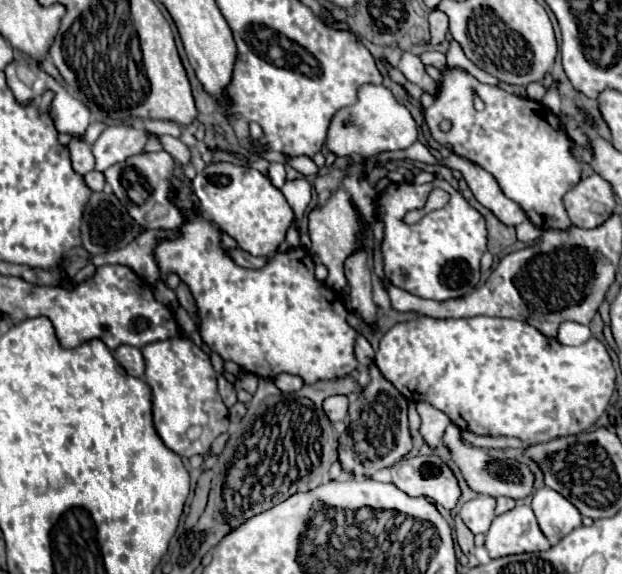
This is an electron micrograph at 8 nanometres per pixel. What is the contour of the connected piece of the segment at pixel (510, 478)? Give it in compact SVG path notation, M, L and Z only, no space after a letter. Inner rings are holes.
M449 424L443 436L443 442L449 446L453 460L457 462L457 466L461 468L467 484L479 492L479 494L487 494L487 496L509 496L509 498L527 498L533 492L533 482L535 482L535 474L531 472L531 468L519 460L493 460L489 454L485 454L485 450L481 448L469 448L461 442L461 430L455 424Z

